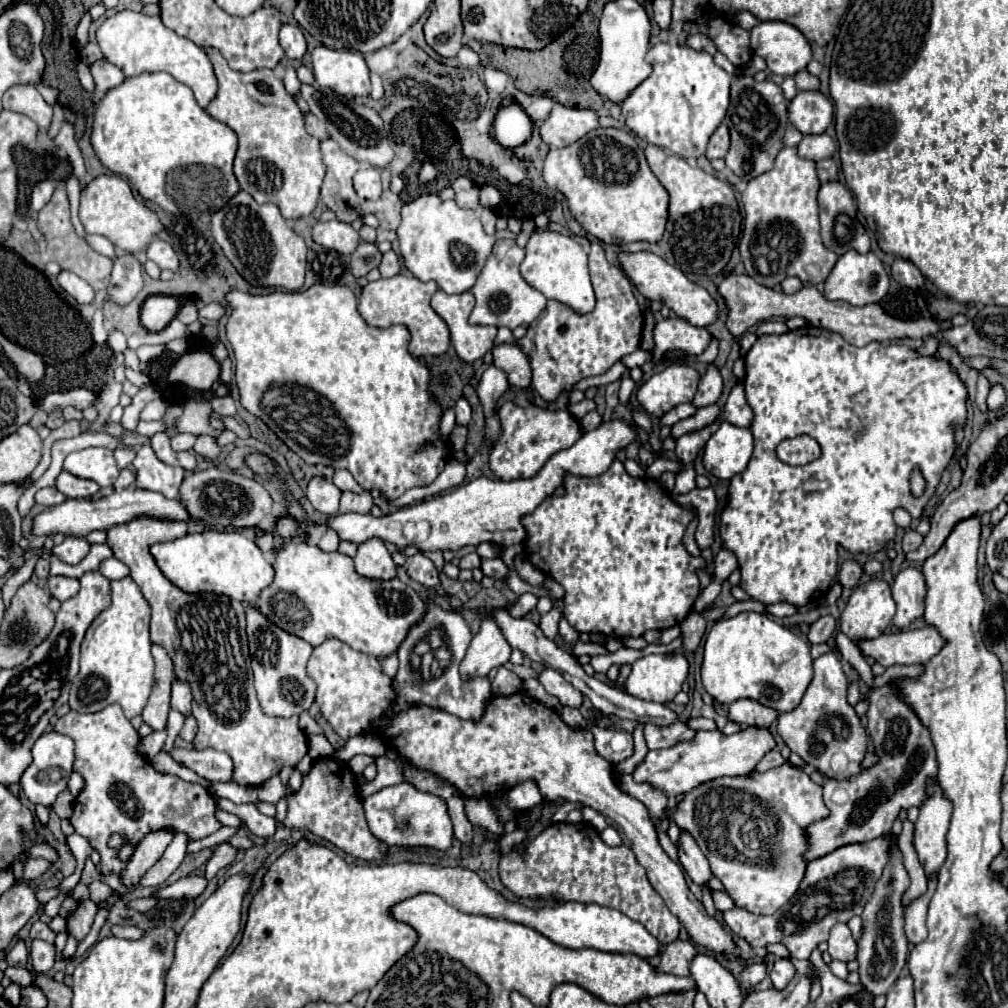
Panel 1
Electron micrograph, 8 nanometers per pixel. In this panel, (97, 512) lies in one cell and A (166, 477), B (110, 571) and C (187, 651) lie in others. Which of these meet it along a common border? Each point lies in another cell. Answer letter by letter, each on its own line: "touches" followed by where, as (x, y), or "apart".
A: touches (156, 491)
B: apart
C: touches (152, 518)

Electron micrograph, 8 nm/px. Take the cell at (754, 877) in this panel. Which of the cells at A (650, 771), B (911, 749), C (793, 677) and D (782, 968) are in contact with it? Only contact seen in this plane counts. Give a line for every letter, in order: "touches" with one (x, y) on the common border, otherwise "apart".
A: touches (719, 778)
B: touches (814, 823)
C: apart
D: apart

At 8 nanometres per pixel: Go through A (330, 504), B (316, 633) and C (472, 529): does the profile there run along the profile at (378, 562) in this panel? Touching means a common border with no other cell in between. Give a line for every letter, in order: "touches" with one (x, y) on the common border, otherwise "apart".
A: apart
B: touches (366, 577)
C: touches (373, 538)

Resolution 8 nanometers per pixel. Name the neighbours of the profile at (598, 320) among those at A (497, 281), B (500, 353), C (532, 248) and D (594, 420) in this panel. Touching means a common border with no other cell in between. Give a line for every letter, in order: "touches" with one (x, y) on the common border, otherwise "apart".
A: touches (540, 313)
B: touches (529, 363)
C: touches (592, 288)
D: apart

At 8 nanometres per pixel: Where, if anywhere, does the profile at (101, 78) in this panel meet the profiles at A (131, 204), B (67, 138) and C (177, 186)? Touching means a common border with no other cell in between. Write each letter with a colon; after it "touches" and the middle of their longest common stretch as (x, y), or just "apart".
A: apart
B: apart
C: touches (114, 87)

